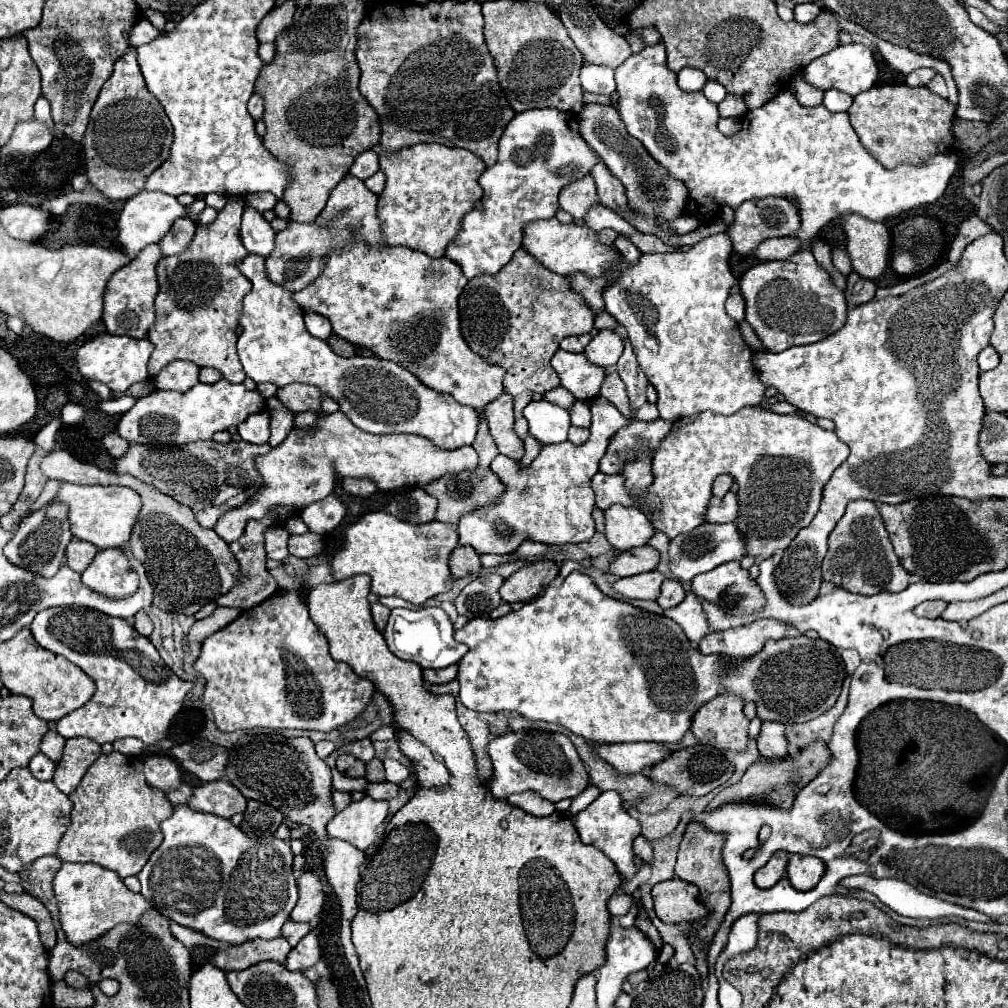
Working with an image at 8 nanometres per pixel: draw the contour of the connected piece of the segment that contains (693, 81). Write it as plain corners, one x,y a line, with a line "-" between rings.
682,68
678,72
678,86
682,90
688,90
688,92
696,92
696,90
702,90
706,84
706,76
702,70
696,70
696,68

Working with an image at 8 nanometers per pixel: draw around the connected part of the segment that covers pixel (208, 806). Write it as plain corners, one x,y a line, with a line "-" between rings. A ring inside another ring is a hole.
216,780
216,782
206,782
192,788
188,806
198,812
232,818
234,814
246,810
246,798
238,792
238,788
230,786
224,780

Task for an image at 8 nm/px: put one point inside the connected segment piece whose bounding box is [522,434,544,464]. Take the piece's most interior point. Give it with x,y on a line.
532,446

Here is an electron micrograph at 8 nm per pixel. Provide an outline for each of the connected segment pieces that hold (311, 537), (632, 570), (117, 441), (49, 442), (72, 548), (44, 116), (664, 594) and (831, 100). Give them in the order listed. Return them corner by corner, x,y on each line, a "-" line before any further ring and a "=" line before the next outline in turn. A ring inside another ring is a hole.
308,532
304,536
290,536
288,540
288,552
298,556
298,558
312,558
318,556
322,552
324,544
322,544
322,536
=
650,546
630,548
626,552
618,552
616,558
610,562
610,574
618,578
642,574
654,570
658,564
658,552
=
118,432
106,434
106,436
102,438
102,444
104,444
104,448
108,450
108,454
114,456
114,458
120,458
120,456
128,450
128,446
130,446
126,440
122,440
122,438
118,436
=
60,420
48,422
48,424
36,434
34,442
36,442
40,448
44,448
44,450
54,448
54,436
56,436
56,430
58,430
58,428
60,428
=
74,538
66,548
66,564
74,572
84,572
88,568
88,564
94,560
96,552
98,552
98,548
94,548
94,544
=
40,96
38,102
36,102
36,114
34,114
34,118
40,120
42,124
48,124
50,130
54,128
54,122
52,122
52,116
50,116
50,104
48,104
48,100
44,96
=
664,580
656,602
660,604
660,608
672,608
672,606
680,604
684,600
684,596
686,596
686,592
678,580
=
828,90
824,94
824,106
830,110
830,112
842,112
844,108
850,108
852,106
852,96
846,94
846,92
838,92
838,90

